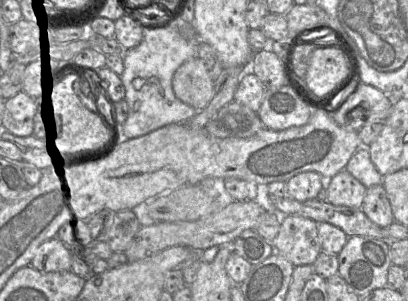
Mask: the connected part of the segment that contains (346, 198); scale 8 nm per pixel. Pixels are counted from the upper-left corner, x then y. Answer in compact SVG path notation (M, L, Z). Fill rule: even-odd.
M346 170L331 177L325 200L336 206L361 209L367 188Z

